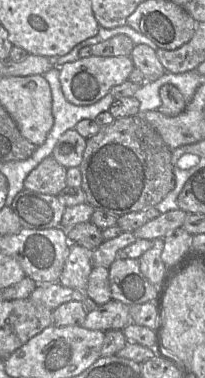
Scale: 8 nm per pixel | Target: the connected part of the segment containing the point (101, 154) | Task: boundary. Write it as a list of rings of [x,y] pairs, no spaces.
[[[137,115],[117,118],[111,124],[100,127],[95,136],[87,139],[83,159],[78,167],[82,175],[81,189],[86,195],[87,203],[117,217],[155,207],[175,187],[173,150],[153,126]]]

